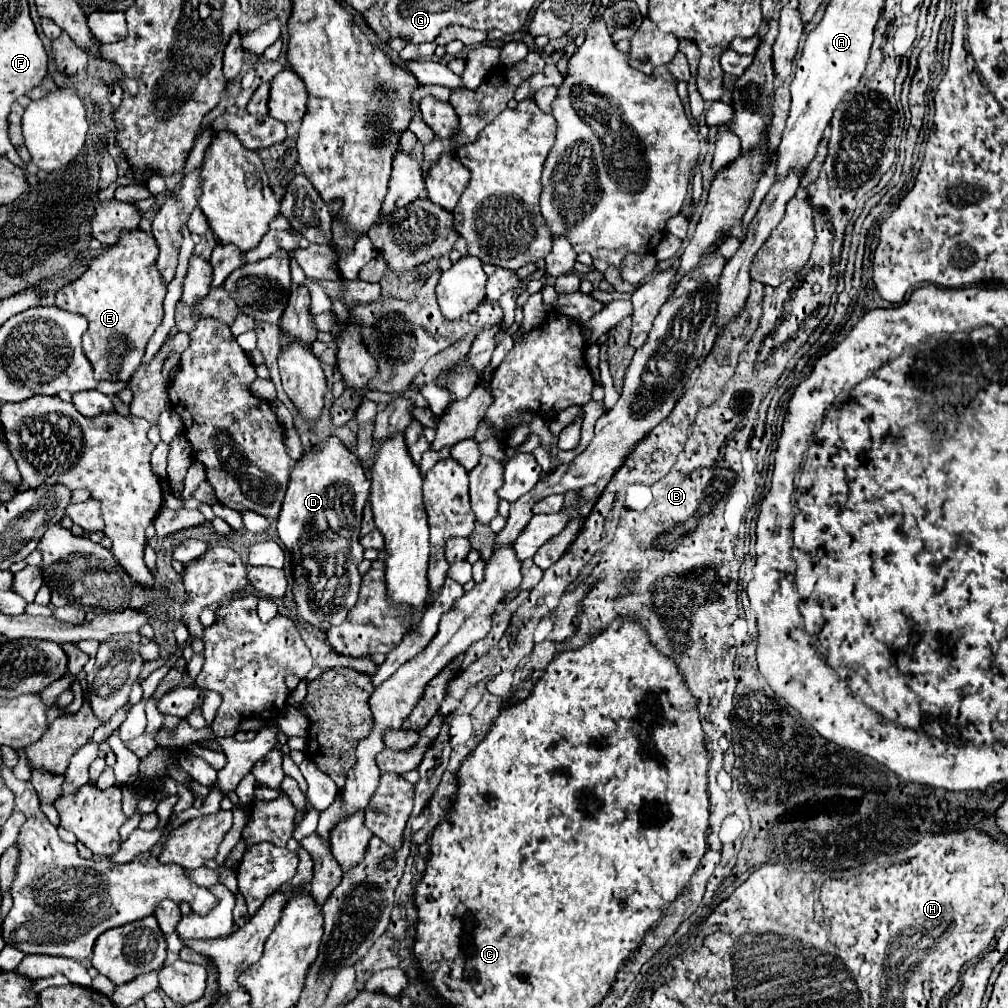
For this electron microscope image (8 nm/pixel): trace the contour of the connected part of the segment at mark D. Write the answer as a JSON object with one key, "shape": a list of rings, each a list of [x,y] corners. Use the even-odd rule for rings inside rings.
{"shape":[[[335,436],[327,438],[317,450],[305,452],[291,468],[289,488],[277,518],[277,532],[293,554],[293,596],[299,614],[323,632],[327,632],[329,626],[341,624],[359,596],[361,576],[357,564],[363,560],[359,528],[363,506],[369,498],[369,486],[357,456]],[[329,556],[331,566],[325,566]],[[305,560],[309,560],[309,566],[303,566]],[[331,570],[335,570],[335,574],[327,584],[309,584],[309,576],[315,576],[315,582],[319,582],[327,578]]]}

